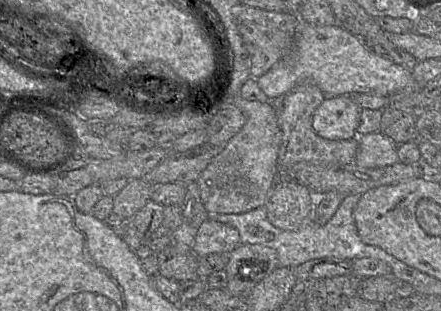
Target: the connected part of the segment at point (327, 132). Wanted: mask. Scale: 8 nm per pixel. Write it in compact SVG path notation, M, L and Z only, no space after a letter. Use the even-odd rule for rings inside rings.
M349 95L326 96L312 115L312 127L319 136L329 140L356 137L361 109Z

